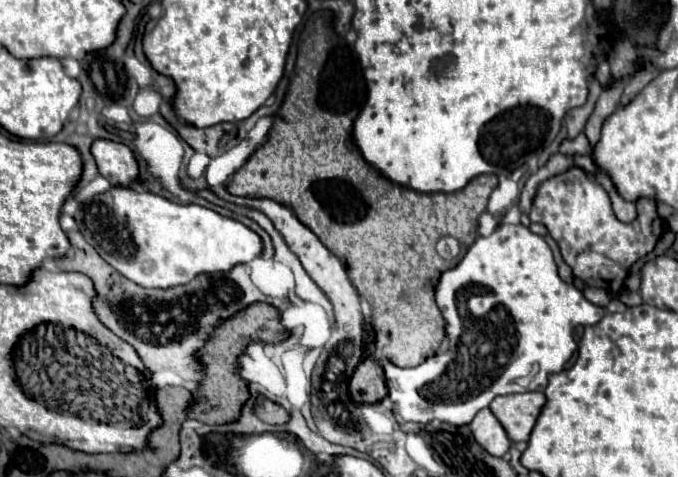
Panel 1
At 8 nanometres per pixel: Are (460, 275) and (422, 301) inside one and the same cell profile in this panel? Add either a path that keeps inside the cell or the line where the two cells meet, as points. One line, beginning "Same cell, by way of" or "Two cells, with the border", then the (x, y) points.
Two cells, with the border (437, 354), (443, 348), (444, 341), (446, 341), (446, 322), (441, 314), (441, 310), (437, 306), (435, 296), (441, 274), (455, 268), (480, 236)

